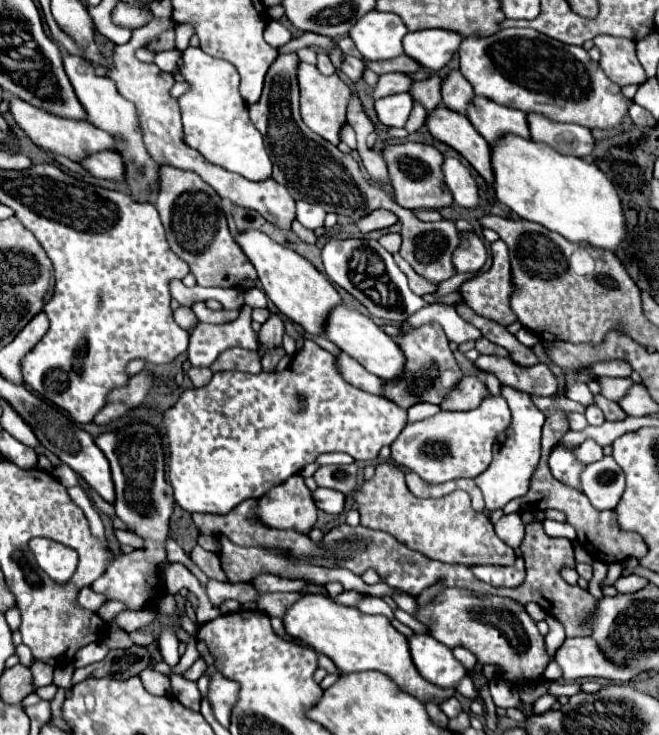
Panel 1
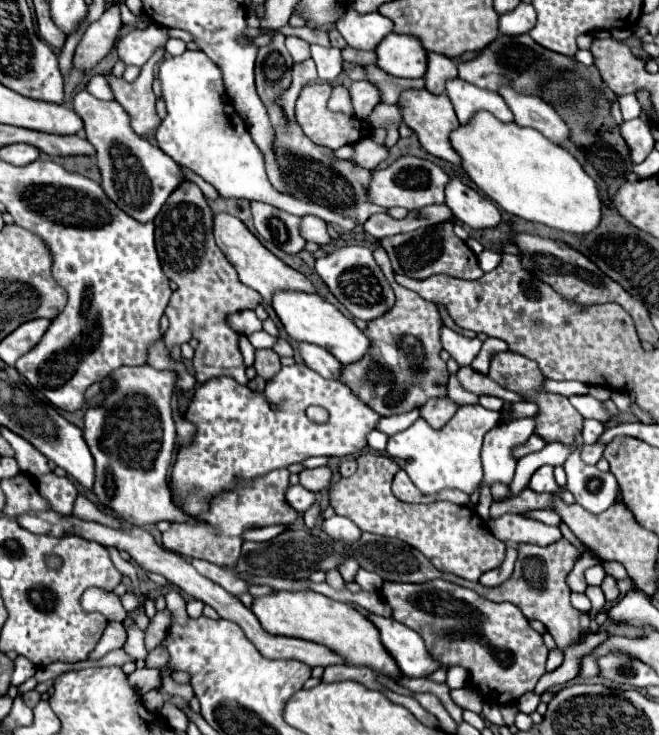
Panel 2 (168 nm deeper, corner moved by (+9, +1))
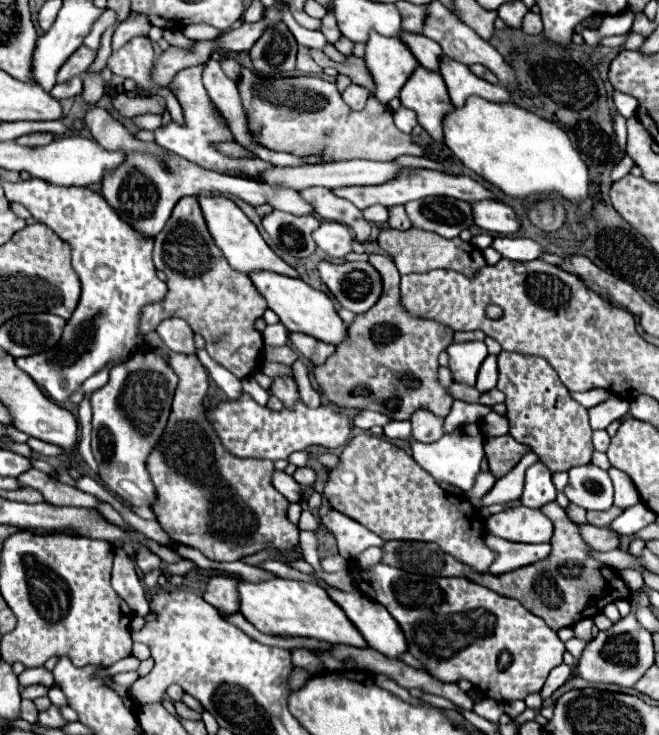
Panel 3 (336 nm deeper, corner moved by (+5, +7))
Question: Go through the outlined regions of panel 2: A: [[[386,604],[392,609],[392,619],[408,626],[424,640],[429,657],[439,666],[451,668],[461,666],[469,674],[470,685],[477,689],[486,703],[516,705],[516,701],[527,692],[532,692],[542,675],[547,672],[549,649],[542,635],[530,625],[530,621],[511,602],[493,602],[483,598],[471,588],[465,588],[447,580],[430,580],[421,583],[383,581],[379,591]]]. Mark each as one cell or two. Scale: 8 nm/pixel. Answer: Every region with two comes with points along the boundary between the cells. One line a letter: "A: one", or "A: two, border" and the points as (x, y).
A: one

